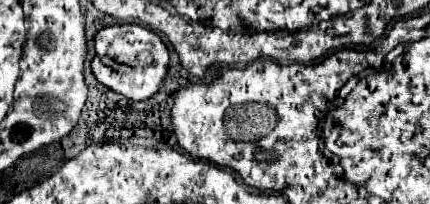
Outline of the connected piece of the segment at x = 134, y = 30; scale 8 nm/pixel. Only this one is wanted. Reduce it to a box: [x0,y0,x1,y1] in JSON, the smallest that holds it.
[91,24,169,100]

